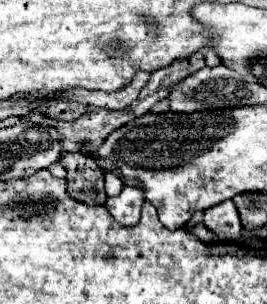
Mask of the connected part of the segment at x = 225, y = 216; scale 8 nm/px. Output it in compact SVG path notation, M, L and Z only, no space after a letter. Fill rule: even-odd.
M225 200L215 208L207 208L207 212L203 212L203 224L217 236L219 242L237 242L243 236L243 226L231 200Z

